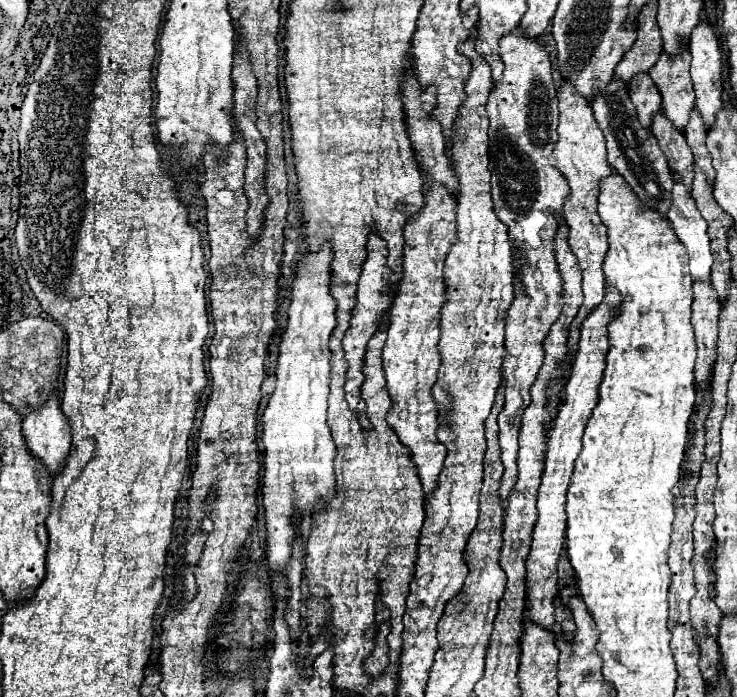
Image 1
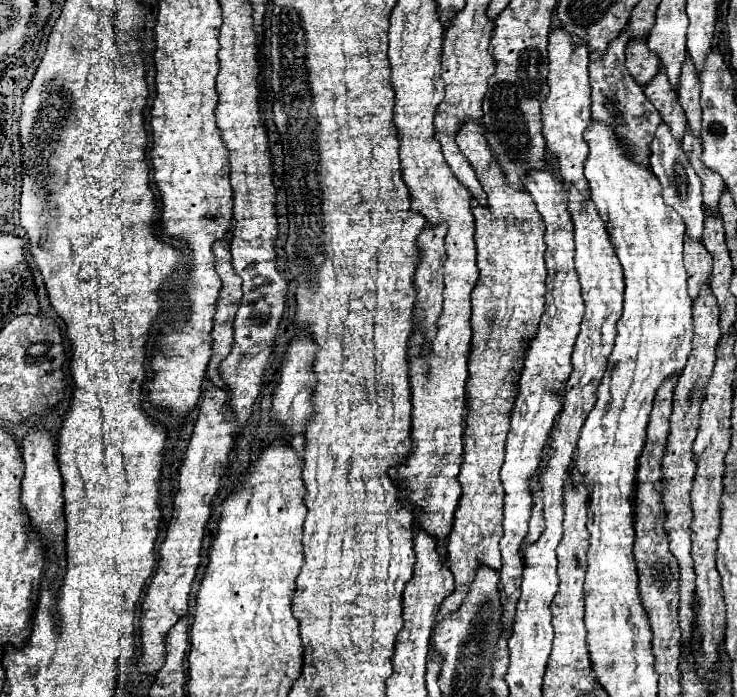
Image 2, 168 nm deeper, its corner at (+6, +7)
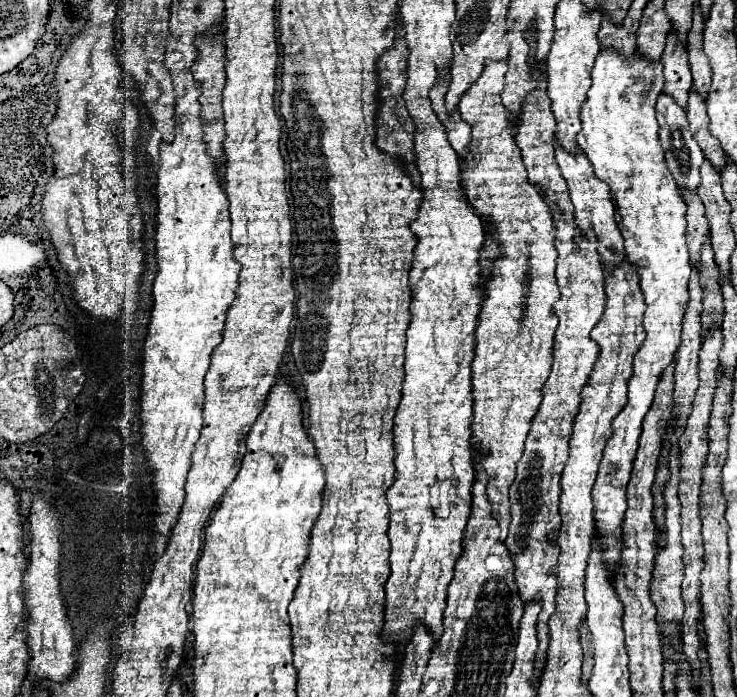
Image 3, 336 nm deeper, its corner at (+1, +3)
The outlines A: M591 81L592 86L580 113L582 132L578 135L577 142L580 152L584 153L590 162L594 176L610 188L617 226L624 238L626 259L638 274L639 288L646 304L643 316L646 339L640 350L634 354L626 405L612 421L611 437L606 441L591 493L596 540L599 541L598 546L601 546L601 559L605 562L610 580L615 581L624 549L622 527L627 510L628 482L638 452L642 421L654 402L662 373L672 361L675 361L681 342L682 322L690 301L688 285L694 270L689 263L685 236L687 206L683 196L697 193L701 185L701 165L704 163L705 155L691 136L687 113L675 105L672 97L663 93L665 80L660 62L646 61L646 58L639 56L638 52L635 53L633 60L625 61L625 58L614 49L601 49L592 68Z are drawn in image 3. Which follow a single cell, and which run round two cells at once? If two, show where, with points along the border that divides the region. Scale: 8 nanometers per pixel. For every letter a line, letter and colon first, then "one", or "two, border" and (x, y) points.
A: two, border (662, 93), (657, 97), (654, 108), (658, 140), (667, 169), (683, 195)

